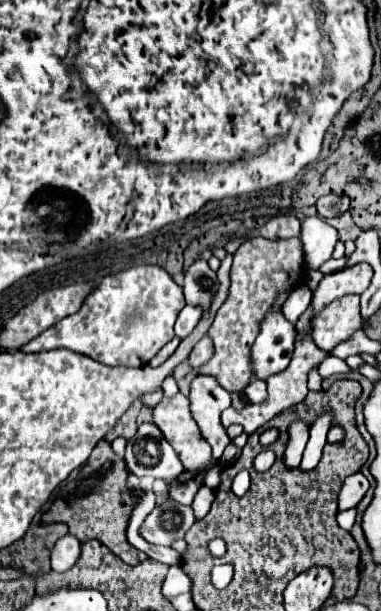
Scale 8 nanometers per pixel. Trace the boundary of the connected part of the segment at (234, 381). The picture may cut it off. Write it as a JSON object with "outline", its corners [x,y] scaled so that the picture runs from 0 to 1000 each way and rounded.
{"outline":[[[656,390],[619,412],[604,442],[604,475],[588,498],[572,504],[567,520],[546,540],[562,556],[567,579],[525,602],[525,612],[562,612],[577,628],[614,642],[635,642],[667,619],[661,606],[661,563],[682,547],[682,530],[719,504],[740,504],[756,481],[793,462],[798,409],[787,390],[698,393]]]}

